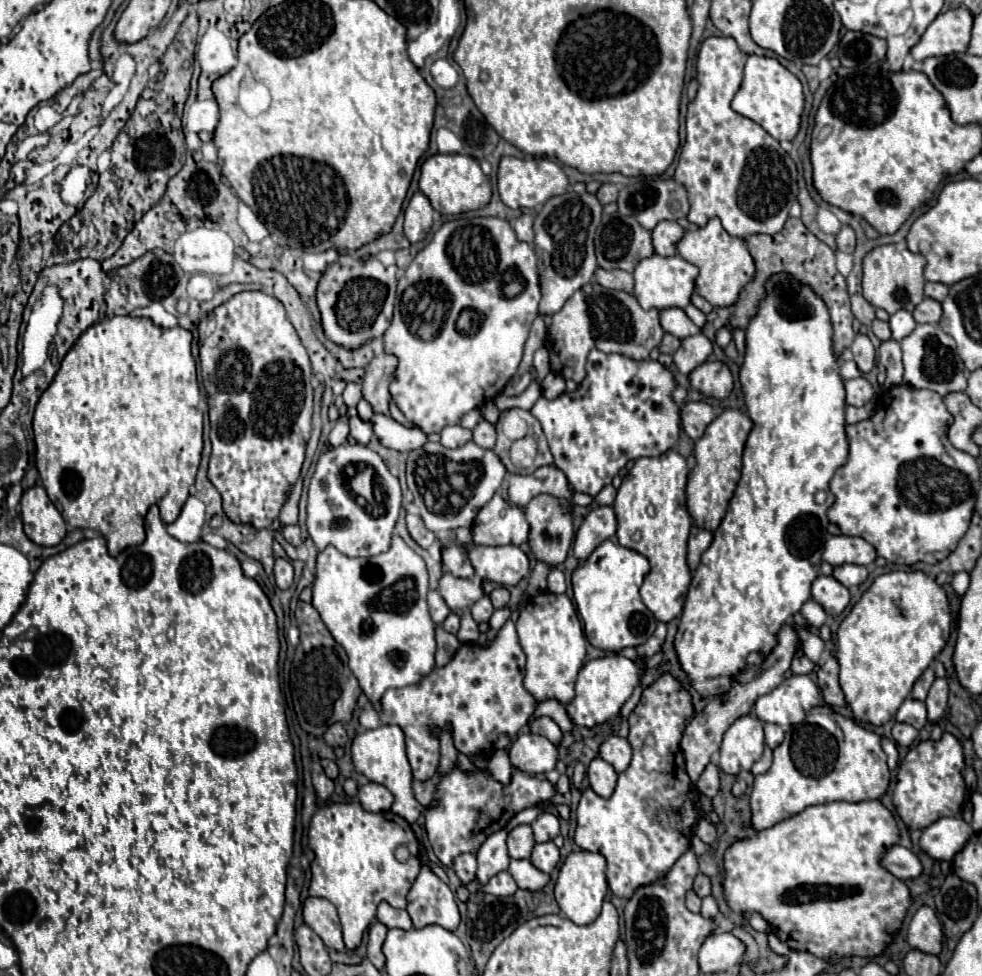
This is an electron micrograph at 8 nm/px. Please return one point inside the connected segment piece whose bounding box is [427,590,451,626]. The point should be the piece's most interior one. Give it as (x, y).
(439, 611)

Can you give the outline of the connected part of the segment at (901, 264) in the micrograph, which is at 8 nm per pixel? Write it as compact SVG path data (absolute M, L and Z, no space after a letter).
M885 244L885 246L873 248L863 258L863 296L865 296L865 300L877 308L883 308L889 314L895 314L899 310L913 312L925 298L925 294L923 294L925 264L927 264L927 260L923 256L913 254L905 246Z

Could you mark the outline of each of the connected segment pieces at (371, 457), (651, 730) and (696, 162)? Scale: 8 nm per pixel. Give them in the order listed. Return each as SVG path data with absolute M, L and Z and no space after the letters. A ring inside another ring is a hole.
M345 442L337 448L329 448L317 460L315 474L309 482L307 500L307 530L317 550L335 546L341 554L349 558L369 558L391 548L391 536L395 534L395 524L401 510L401 484L383 462L383 458L371 448ZM353 464L353 470L363 468L363 506L357 504L355 494L345 478L345 468Z
M661 676L653 686L643 690L639 704L629 714L629 744L633 748L633 760L629 768L619 774L617 788L611 798L601 798L593 790L585 790L577 808L577 830L575 844L589 852L599 852L607 860L607 882L615 896L629 898L635 888L657 882L677 858L689 850L691 830L699 816L695 806L697 792L689 786L689 776L683 768L683 752L679 748L681 734L685 728L685 718L691 716L689 694L679 688L673 676Z
M719 36L719 38L707 38L703 42L697 56L699 90L697 90L697 98L689 102L687 136L675 170L675 180L687 188L689 200L691 200L691 210L687 214L687 220L697 226L705 226L711 218L717 216L723 228L737 238L781 232L783 224L789 218L791 204L797 200L797 194L799 194L797 168L795 168L795 162L789 158L789 154L759 124L731 110L731 100L737 94L743 80L745 62L747 62L747 54L741 52L735 40L731 38Z

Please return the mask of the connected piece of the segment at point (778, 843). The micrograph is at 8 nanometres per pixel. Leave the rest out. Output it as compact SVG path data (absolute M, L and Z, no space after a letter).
M881 800L809 806L773 828L735 842L725 852L725 898L733 912L759 912L779 940L785 938L793 950L805 950L819 958L853 954L873 960L893 944L911 906L911 894L905 882L895 878L881 864L883 856L899 838L897 820Z

